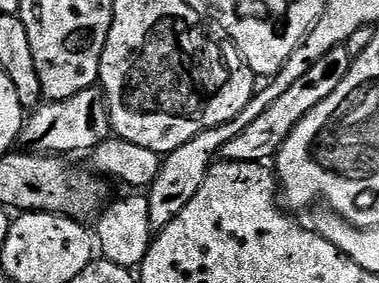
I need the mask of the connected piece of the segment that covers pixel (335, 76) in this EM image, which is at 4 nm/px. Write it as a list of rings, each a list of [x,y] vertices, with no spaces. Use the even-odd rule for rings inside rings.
[[[344,46],[327,52],[317,64],[306,70],[306,74],[302,74],[298,82],[294,82],[294,86],[290,86],[290,90],[286,90],[286,94],[282,94],[282,98],[278,98],[278,102],[274,102],[261,116],[254,118],[254,122],[250,122],[250,126],[246,126],[246,130],[242,130],[238,138],[230,138],[230,142],[222,146],[220,156],[230,162],[259,164],[271,161],[286,138],[290,138],[298,122],[302,122],[302,118],[306,118],[306,114],[310,114],[310,110],[318,106],[318,102],[326,102],[326,98],[330,98],[330,94],[334,94],[334,90],[338,90],[338,86],[346,82],[346,74],[350,74],[353,59],[353,53]]]

